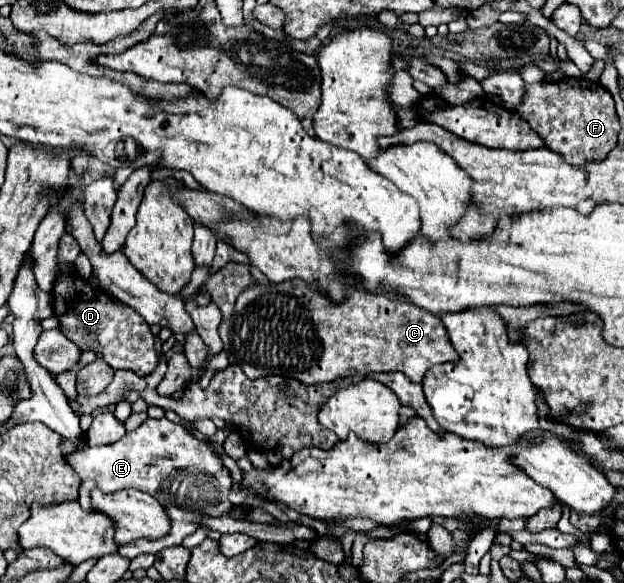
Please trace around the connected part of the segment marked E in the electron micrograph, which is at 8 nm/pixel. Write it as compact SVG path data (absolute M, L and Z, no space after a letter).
M145 419L137 429L125 433L125 437L121 441L115 441L111 445L103 445L103 447L85 447L81 451L71 453L69 457L69 465L75 469L75 473L85 481L91 479L95 481L95 485L103 491L103 493L115 493L119 489L139 489L143 493L149 493L151 497L155 497L171 517L173 523L173 531L171 537L165 537L163 541L133 541L131 545L123 545L119 549L121 555L133 559L141 553L159 553L165 547L171 545L179 545L187 535L195 533L195 529L201 527L201 521L207 517L221 517L225 513L231 511L231 501L227 501L227 495L231 491L231 473L219 465L215 471L207 471L207 459L217 459L205 445L197 445L195 437L187 433L187 429L183 429L183 425L171 423L169 419Z

